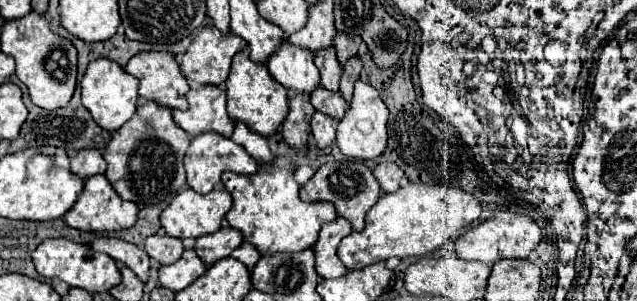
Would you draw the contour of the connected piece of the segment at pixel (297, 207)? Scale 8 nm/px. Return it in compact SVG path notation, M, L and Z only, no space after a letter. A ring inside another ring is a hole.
M276 162L268 166L270 170L260 164L256 174L222 174L222 184L234 200L230 212L226 214L228 224L232 228L238 228L244 234L244 240L254 244L260 254L298 252L314 246L320 226L336 218L334 206L330 202L302 202L298 196L300 184L294 178L294 170L278 166Z

